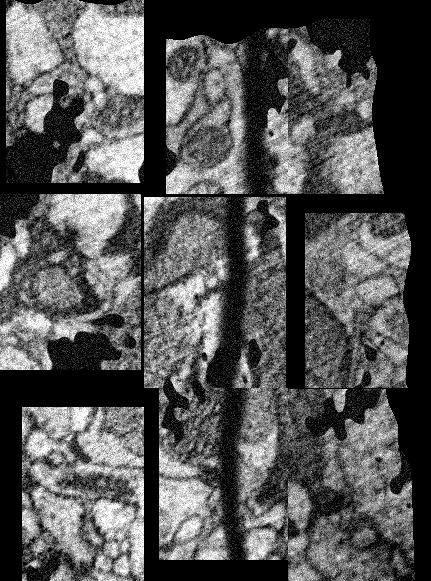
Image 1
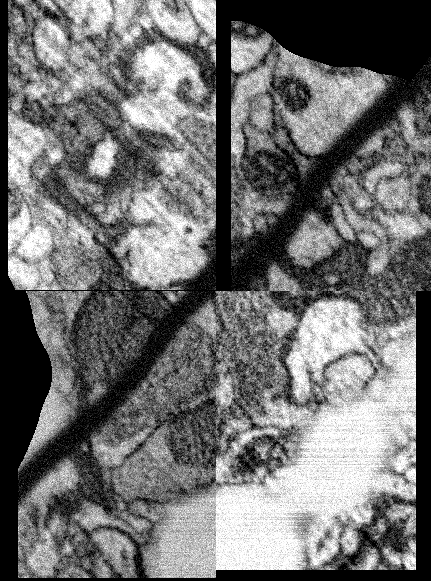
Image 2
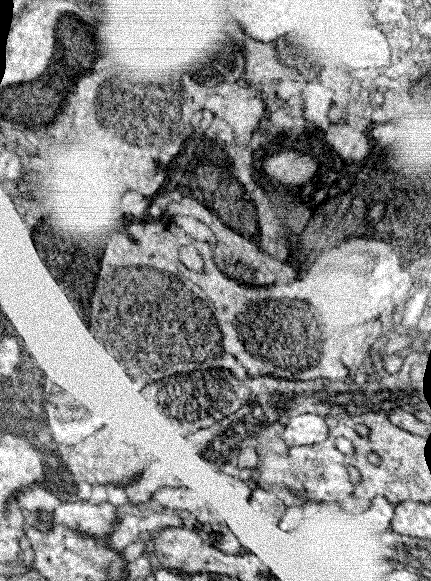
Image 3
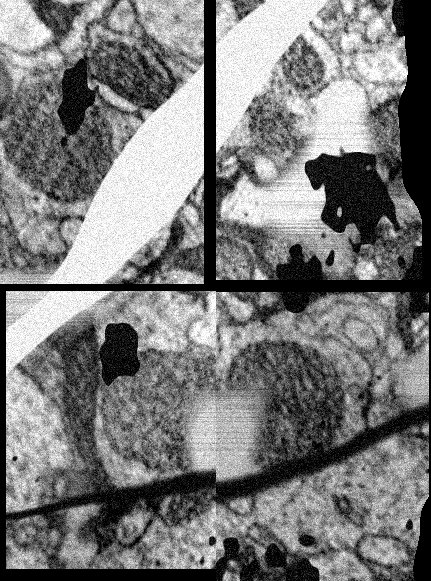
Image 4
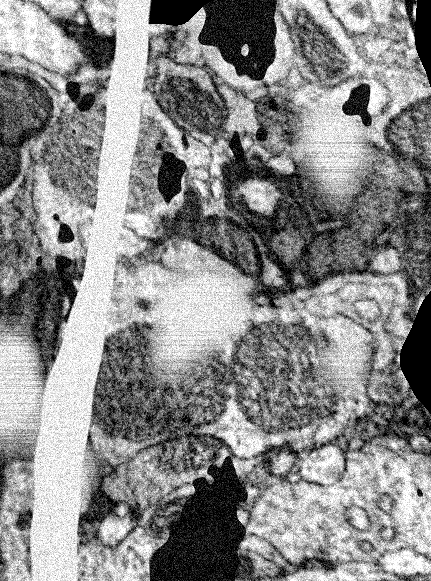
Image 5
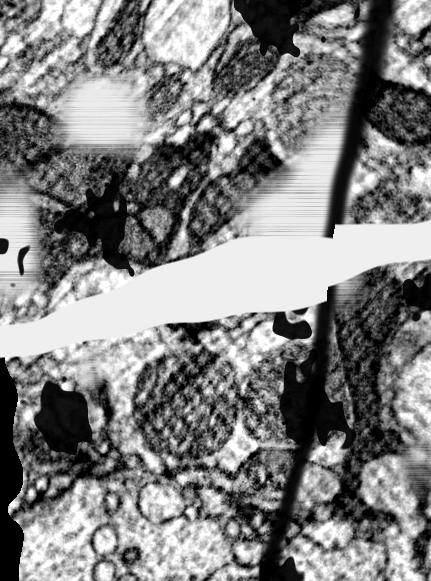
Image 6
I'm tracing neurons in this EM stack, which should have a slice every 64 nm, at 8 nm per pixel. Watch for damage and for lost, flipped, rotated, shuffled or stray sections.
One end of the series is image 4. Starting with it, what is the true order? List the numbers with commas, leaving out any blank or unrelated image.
4, 5, 6, 3, 2, 1

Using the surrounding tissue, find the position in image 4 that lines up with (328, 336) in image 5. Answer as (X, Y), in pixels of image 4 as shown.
(321, 358)

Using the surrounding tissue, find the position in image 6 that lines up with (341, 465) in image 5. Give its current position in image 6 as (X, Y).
(141, 503)

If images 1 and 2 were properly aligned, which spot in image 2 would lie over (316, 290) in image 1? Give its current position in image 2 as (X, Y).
(83, 282)

